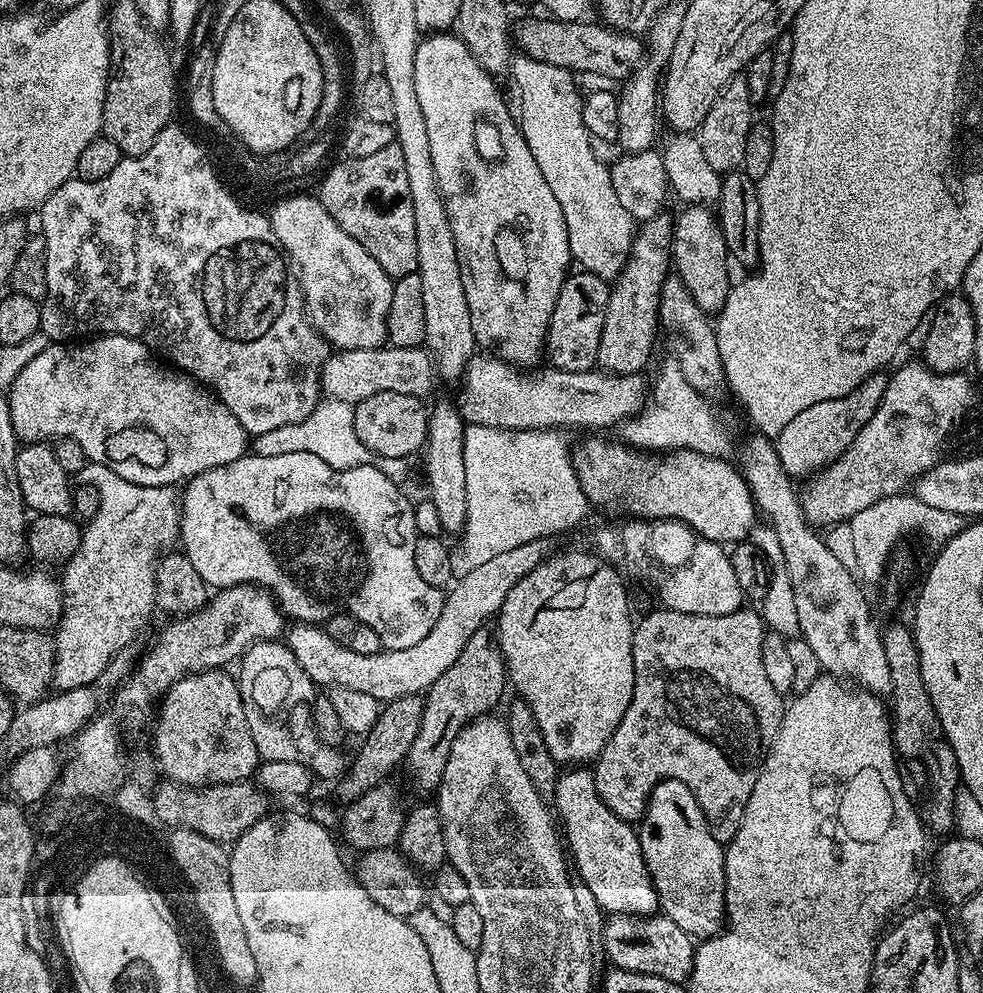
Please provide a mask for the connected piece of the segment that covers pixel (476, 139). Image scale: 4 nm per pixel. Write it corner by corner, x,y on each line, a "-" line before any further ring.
432,34
421,39
414,54
414,90
418,90
418,102
422,105
422,115
426,118
426,134
430,138
430,158
434,158
434,174
438,174
438,190
446,206
446,218
450,218
450,230
454,230
454,246
458,250
458,262
462,270
462,286
466,286
466,306
470,306
470,326
474,326
474,338
481,349
499,357
521,370
532,370
541,363
545,355
544,339
548,333
550,314
554,314
554,302
558,302
558,290
562,290
562,282
569,271
568,264
573,263
570,254
570,242
566,234
566,218
562,218
562,206
558,206
558,198
554,198
554,190
550,190
546,178
542,178
542,170
538,170
538,162
534,162
534,154
530,154
530,146
526,146
526,138
520,132
517,117
504,105
504,96
500,93
497,81
470,54
470,50
460,41
456,34

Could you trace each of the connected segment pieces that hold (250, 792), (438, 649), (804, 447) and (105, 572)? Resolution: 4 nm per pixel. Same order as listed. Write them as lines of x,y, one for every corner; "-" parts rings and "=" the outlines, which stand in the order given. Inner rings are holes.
252,782
210,784
206,788
188,788
184,784
181,788
157,785
151,798
156,802
164,820
186,830
197,828
206,838
225,846
231,845
242,834
246,834
246,830
250,830
254,822
258,822
270,812
269,793
=
547,539
522,542
522,546
515,550
505,550
503,554
497,554
482,566
459,577
445,595
442,614
438,614
438,622
434,622
430,634
406,650
390,648
378,654
358,654
347,644
339,644
330,638
323,627
316,625
315,628
312,624
296,624
287,629
288,649
294,658
298,658
298,666
306,670
317,686
330,684
333,689
362,691
379,702
424,694
457,661
474,632
499,613
502,602
506,602
506,594
510,594
520,579
546,559
550,552
548,544
=
883,371
872,373
849,395
814,403
788,422
775,437
776,453
787,474
793,478
809,477
828,467
849,448
858,431
873,417
884,400
888,376
=
88,462
81,469
78,476
83,483
90,486
98,486
100,505
98,506
98,514
94,514
94,518
87,521
86,527
83,529
80,537
80,545
74,554
74,558
70,558
62,568
64,576
62,575
62,579
60,580
60,590
64,598
64,605
60,608
60,619
54,625
54,649
56,657
54,658
54,666
52,667
51,682
51,687
61,692
65,692
71,688
77,688
78,686
93,684
102,674
102,670
106,670
109,662
122,649
129,647
133,643
132,639
143,630
144,623
151,618
152,612
154,613
154,609
156,608
156,570
154,565
160,559
161,555
167,553
180,539
180,496
175,487
138,486
134,482
126,482
126,478
118,478
118,474
114,474
114,470
91,462

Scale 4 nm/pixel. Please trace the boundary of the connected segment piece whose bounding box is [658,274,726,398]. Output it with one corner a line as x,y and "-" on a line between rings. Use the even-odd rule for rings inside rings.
670,274
664,280
660,291
660,319
658,328
661,333
668,335
668,344
672,347
671,359
682,370
682,378
694,386
696,392
703,396
715,398
726,392
726,381
724,378
724,367
722,356
718,354
718,340
716,329
709,313
703,312
690,298
690,290
682,286
679,276

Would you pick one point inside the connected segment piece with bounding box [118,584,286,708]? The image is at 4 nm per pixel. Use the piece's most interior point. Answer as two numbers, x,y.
234,618

